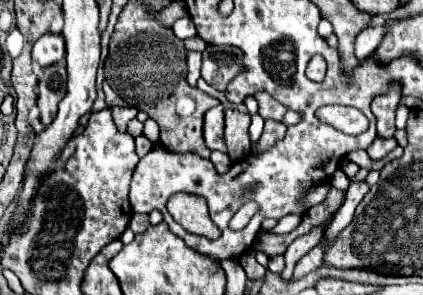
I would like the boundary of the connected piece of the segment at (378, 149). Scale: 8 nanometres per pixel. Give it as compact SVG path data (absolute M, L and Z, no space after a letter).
M375 139L369 149L367 149L367 155L373 159L373 161L381 161L389 151L393 151L397 147L395 139Z

